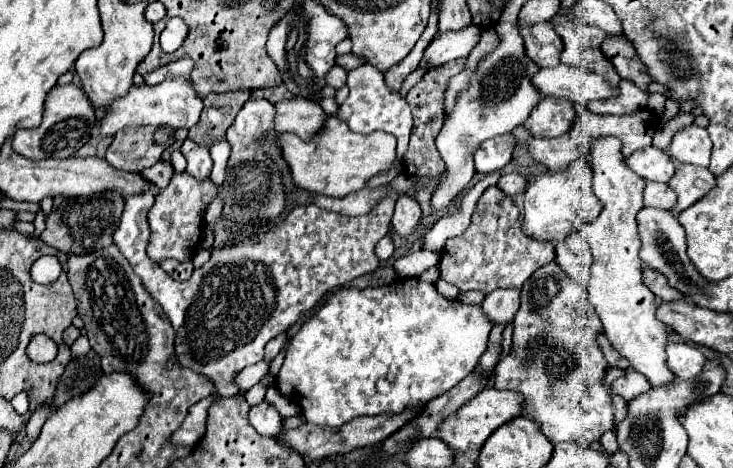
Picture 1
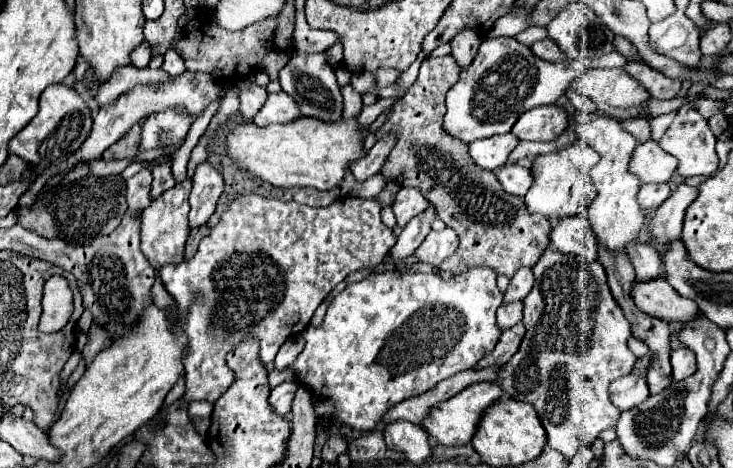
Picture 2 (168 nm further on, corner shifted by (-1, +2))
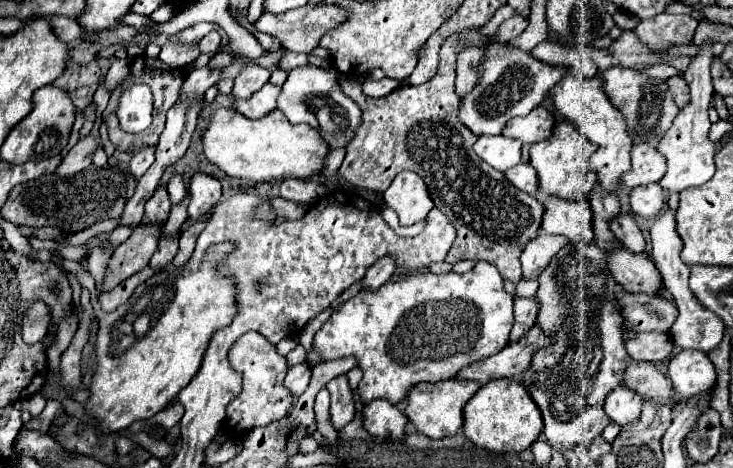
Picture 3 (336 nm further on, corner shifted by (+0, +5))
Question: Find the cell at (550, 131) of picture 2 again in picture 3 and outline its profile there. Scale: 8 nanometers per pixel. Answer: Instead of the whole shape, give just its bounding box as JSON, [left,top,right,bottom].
[503,107,555,145]

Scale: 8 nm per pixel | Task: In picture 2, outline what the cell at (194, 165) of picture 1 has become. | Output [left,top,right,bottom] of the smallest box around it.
[190,162,224,228]

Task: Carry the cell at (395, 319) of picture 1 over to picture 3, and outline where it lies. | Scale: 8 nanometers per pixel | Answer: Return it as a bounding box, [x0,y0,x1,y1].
[313,263,513,405]

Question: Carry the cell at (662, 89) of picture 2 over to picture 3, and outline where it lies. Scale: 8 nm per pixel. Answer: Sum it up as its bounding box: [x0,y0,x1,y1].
[665,75,689,107]

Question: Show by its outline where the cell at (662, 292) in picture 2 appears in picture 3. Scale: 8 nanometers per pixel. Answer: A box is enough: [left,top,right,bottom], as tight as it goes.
[607,247,663,295]

